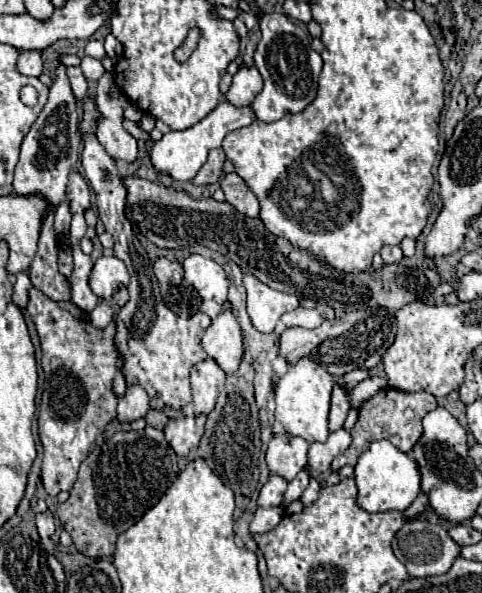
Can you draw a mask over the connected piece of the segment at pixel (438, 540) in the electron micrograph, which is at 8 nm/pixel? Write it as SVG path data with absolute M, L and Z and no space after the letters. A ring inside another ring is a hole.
M415 519L415 521L407 521L399 533L395 535L393 541L393 551L397 555L397 559L407 567L411 577L431 577L431 575L445 575L453 561L461 555L461 547L449 537L449 533L437 525L431 523L427 519Z

